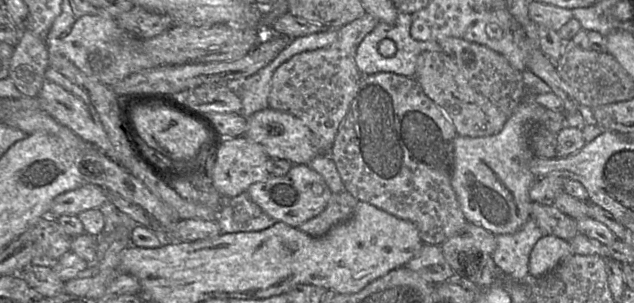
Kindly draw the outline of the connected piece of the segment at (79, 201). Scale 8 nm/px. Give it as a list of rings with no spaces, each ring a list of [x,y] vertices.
[[[85,183],[83,186],[58,195],[51,202],[47,216],[78,216],[83,211],[98,208],[107,201],[105,189],[99,185]]]

